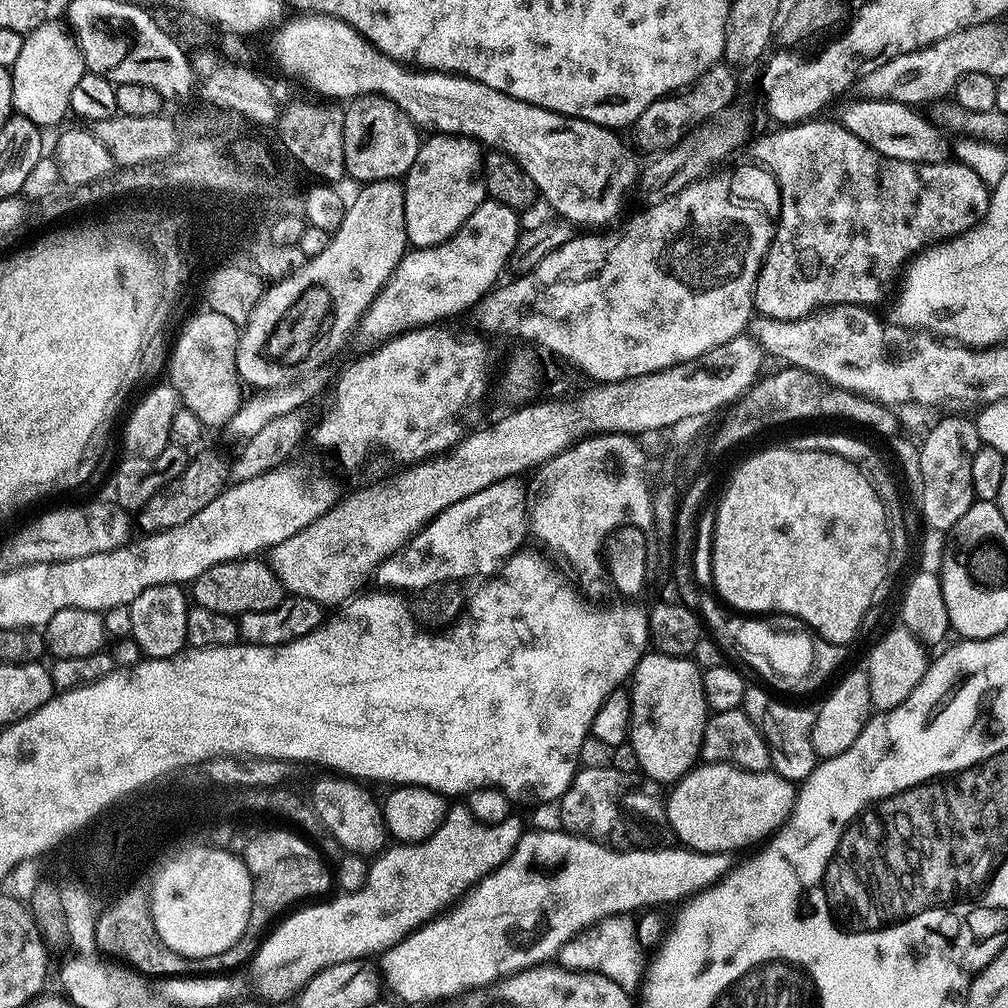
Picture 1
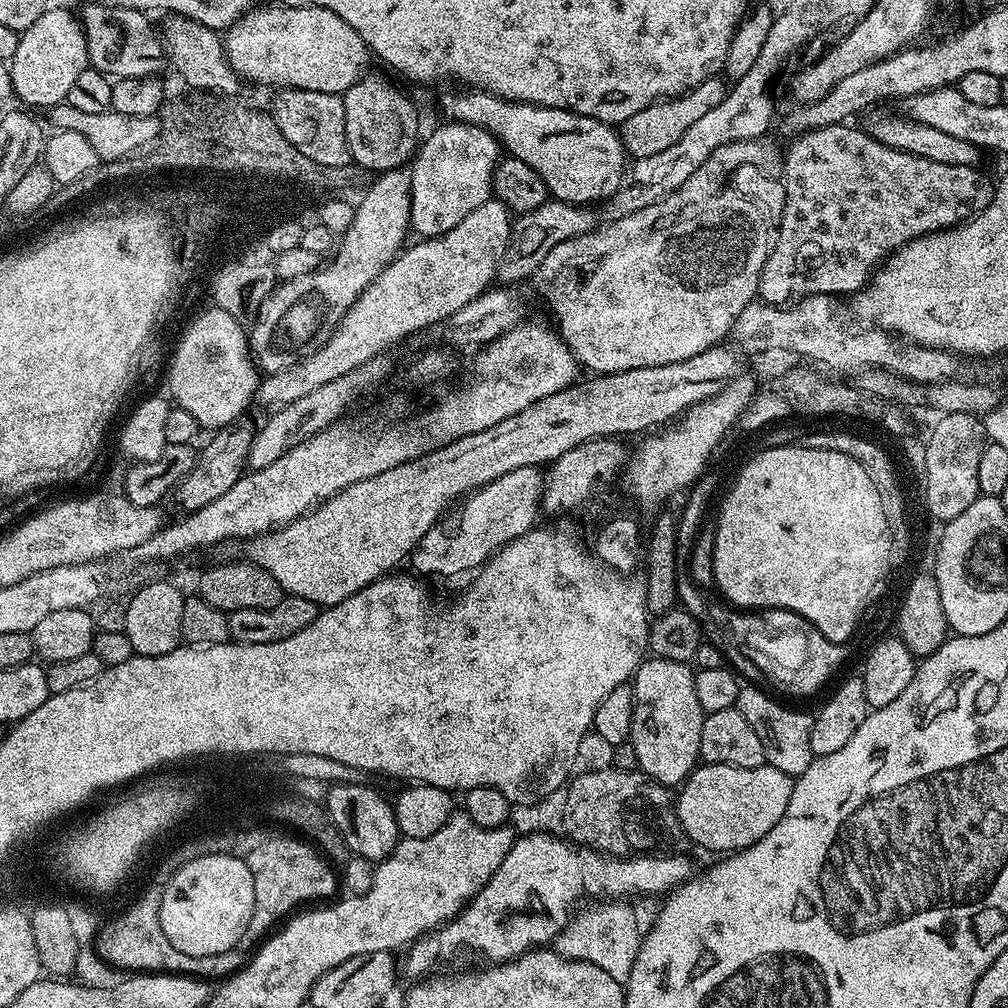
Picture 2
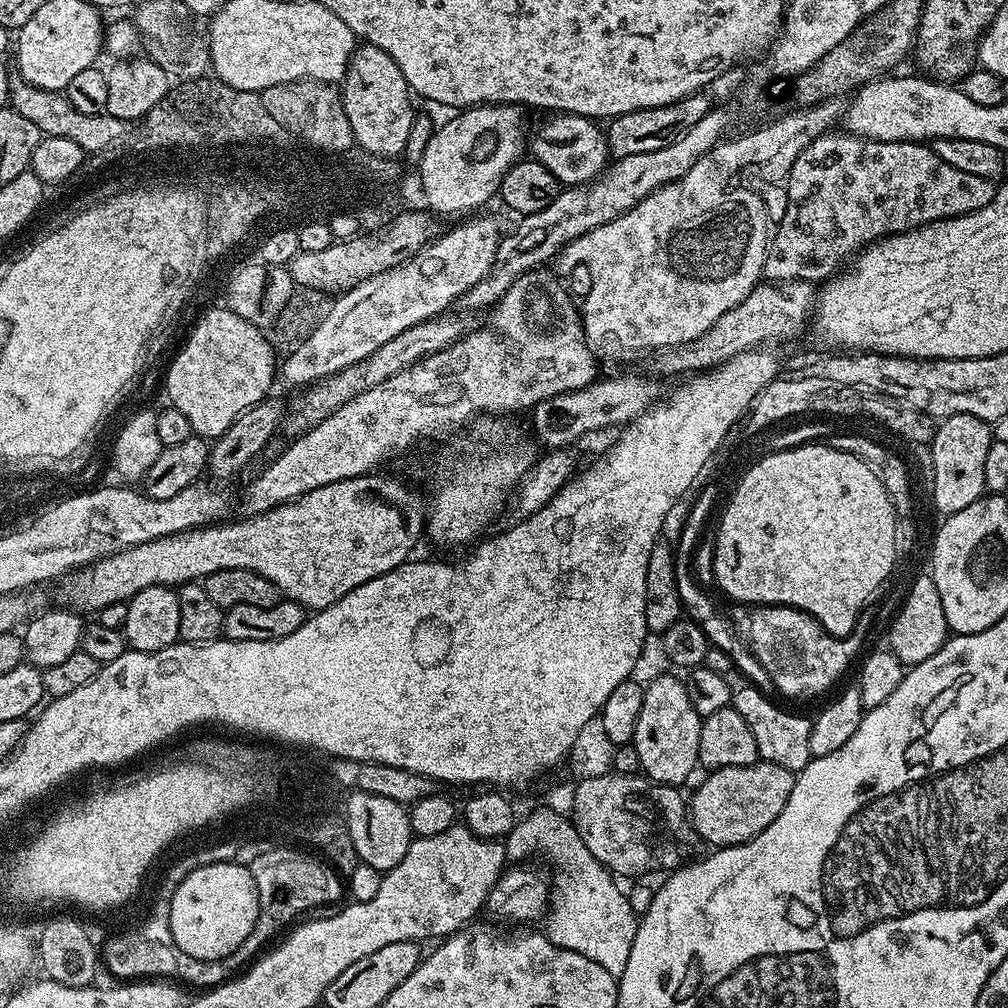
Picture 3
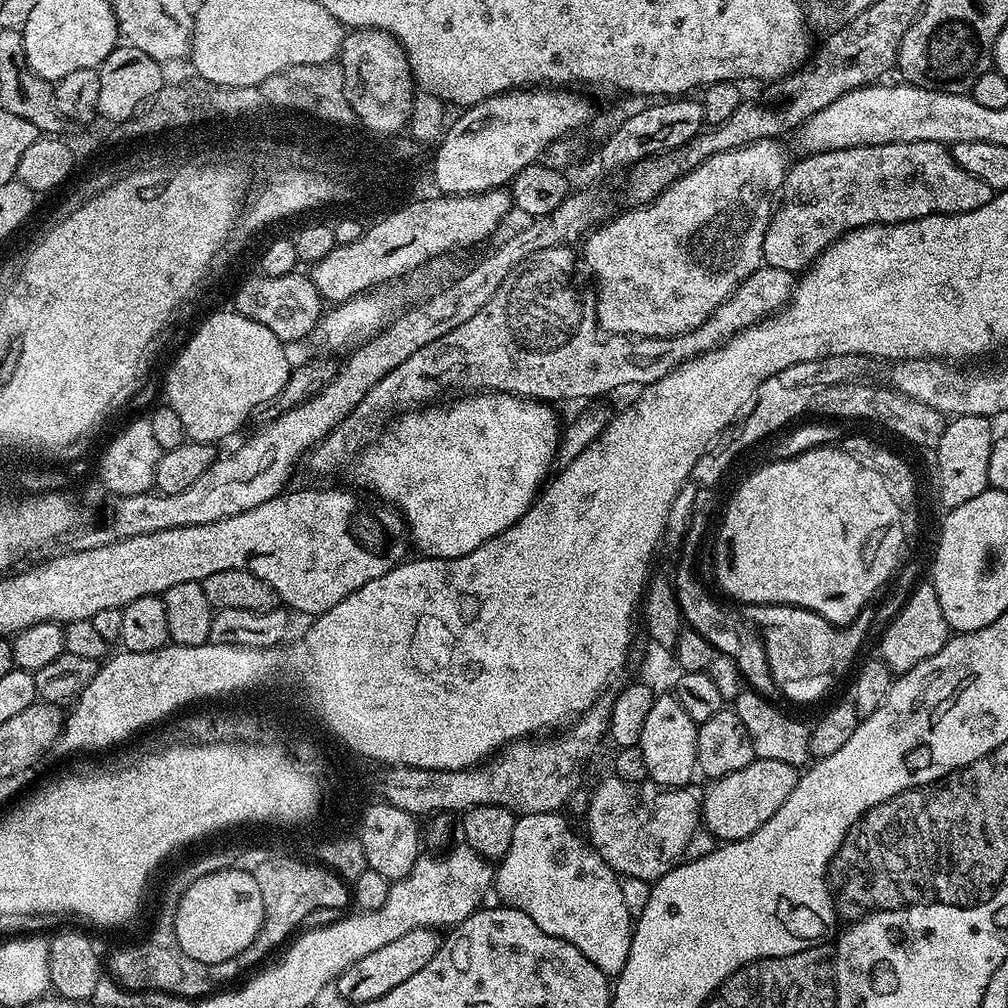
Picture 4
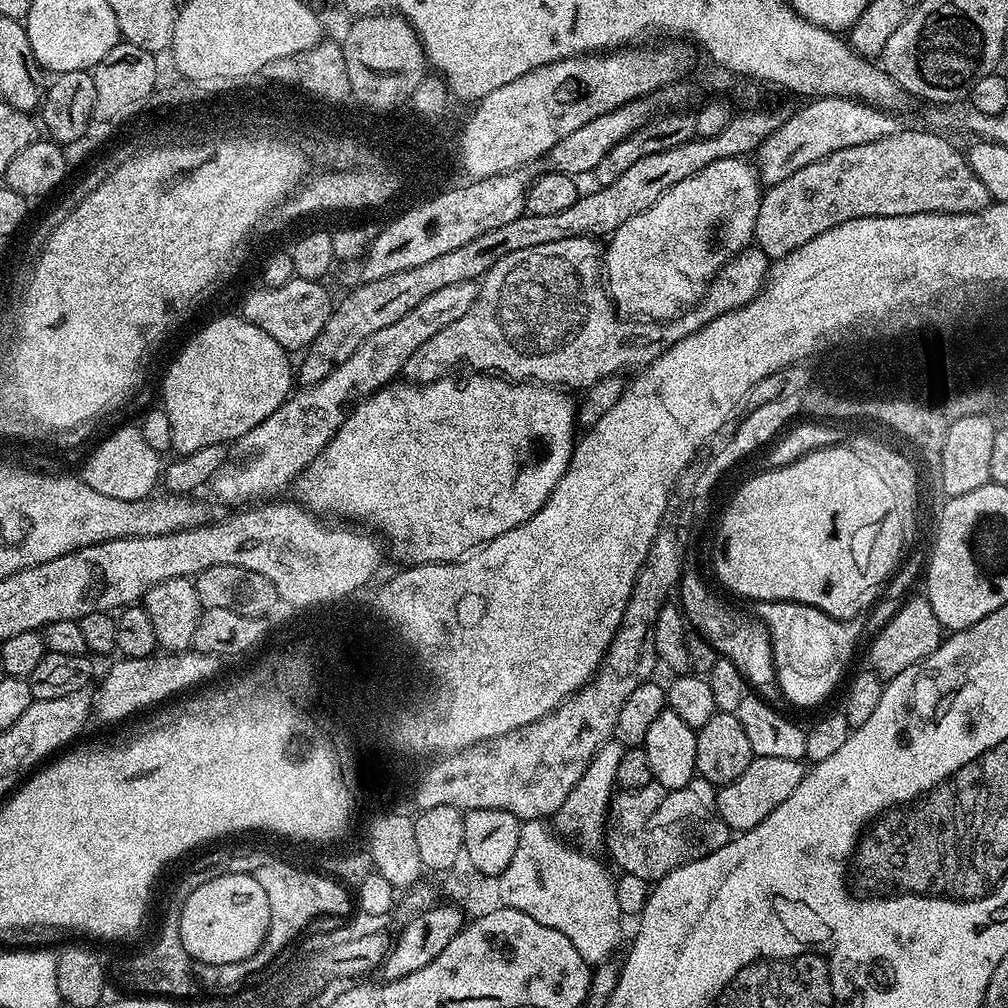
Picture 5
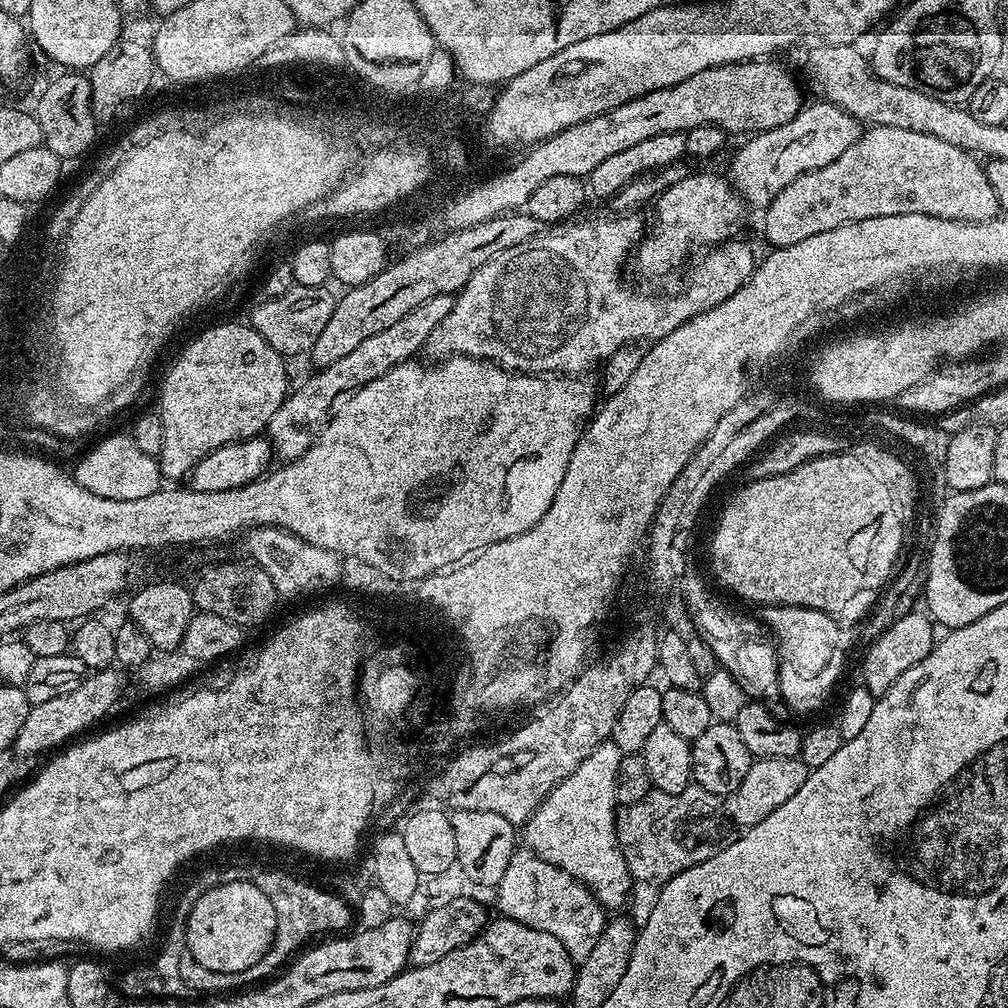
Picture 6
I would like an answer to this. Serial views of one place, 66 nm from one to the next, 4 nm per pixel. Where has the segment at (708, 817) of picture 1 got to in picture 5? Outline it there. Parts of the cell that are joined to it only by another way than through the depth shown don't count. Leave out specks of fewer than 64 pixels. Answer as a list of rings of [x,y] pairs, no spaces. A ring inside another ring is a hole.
[[[757,756],[738,778],[734,778],[734,782],[723,785],[715,793],[716,812],[733,833],[748,832],[758,826],[758,822],[774,814],[774,810],[778,810],[794,790],[798,790],[805,771],[805,765],[799,760]]]

